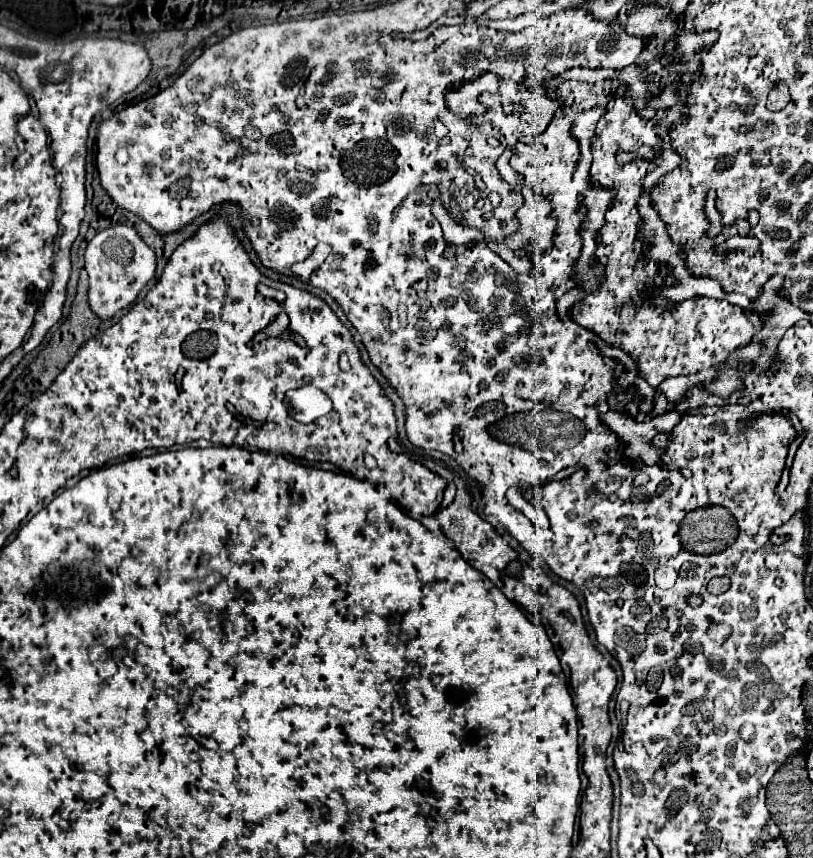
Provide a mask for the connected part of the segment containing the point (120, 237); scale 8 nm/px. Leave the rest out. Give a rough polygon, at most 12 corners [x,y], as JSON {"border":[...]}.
{"border":[[128,226],[84,254],[88,304],[100,318],[130,306],[156,270]]}

